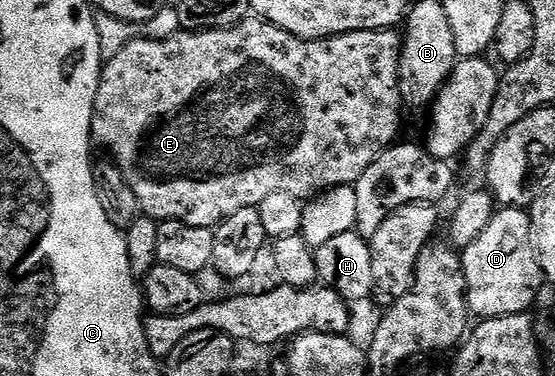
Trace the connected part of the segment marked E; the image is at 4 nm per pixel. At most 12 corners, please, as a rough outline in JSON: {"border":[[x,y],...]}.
{"border":[[398,29],[134,38],[91,136],[159,222],[350,186]]}

